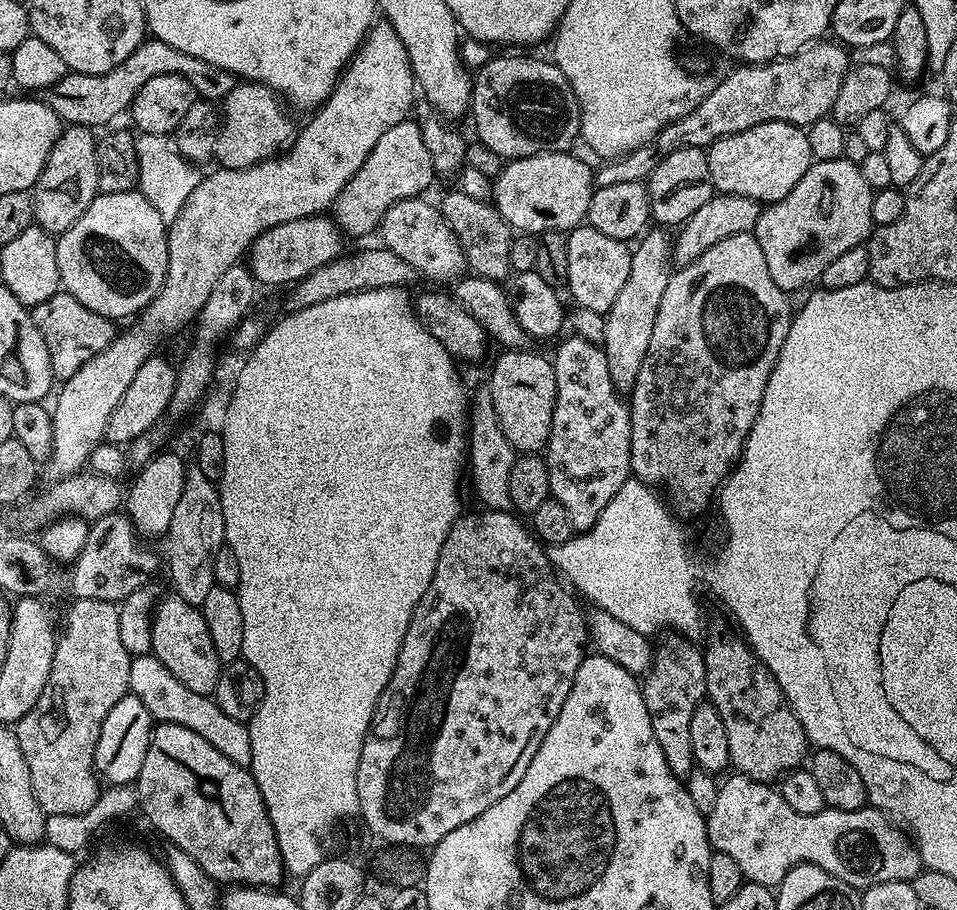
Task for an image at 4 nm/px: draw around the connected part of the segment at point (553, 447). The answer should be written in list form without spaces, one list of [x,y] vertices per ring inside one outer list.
[[[565,335],[551,357],[556,379],[556,405],[546,445],[551,499],[562,502],[570,514],[573,533],[590,530],[598,514],[632,476],[630,430],[632,414],[625,397],[617,392],[599,343],[584,336]]]

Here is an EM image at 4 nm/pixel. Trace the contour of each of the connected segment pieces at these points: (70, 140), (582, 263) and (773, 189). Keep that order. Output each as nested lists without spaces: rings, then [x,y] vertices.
[[[68,126],[56,139],[50,150],[50,158],[36,180],[36,187],[31,189],[34,202],[35,223],[53,234],[70,230],[82,214],[94,202],[100,192],[98,186],[98,154],[96,153],[97,137],[93,129],[79,126]]]
[[[581,226],[567,233],[570,255],[566,265],[569,292],[588,312],[606,314],[610,306],[614,306],[614,298],[626,286],[626,278],[630,274],[632,248],[625,241],[609,238],[607,234],[598,234],[598,230]]]
[[[762,122],[758,126],[750,126],[750,130],[742,130],[714,142],[712,147],[707,149],[707,153],[712,187],[717,193],[725,196],[745,196],[760,201],[764,206],[786,198],[786,194],[790,194],[790,190],[798,186],[798,178],[802,178],[802,174],[806,174],[806,170],[814,162],[807,131],[801,125],[790,122]]]

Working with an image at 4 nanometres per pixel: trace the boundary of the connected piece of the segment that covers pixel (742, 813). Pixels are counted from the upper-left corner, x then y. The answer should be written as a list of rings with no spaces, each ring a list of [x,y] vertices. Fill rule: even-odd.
[[[732,774],[725,784],[723,781],[717,787],[714,806],[706,813],[706,823],[708,842],[713,849],[734,858],[734,862],[738,862],[738,870],[742,870],[745,881],[771,889],[780,885],[788,871],[799,864],[818,866],[826,870],[826,874],[834,874],[834,878],[857,890],[891,880],[911,882],[922,870],[920,849],[880,809],[865,806],[847,812],[826,806],[818,814],[798,814],[798,810],[788,806],[771,783],[749,776]]]

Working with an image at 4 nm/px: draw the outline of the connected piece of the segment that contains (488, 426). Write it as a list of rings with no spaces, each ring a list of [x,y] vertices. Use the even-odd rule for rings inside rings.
[[[484,384],[477,388],[470,398],[469,431],[466,456],[472,474],[474,490],[485,509],[496,512],[509,512],[513,509],[510,502],[510,471],[517,458],[517,452],[506,434],[501,430],[497,411],[494,410],[492,389]]]

